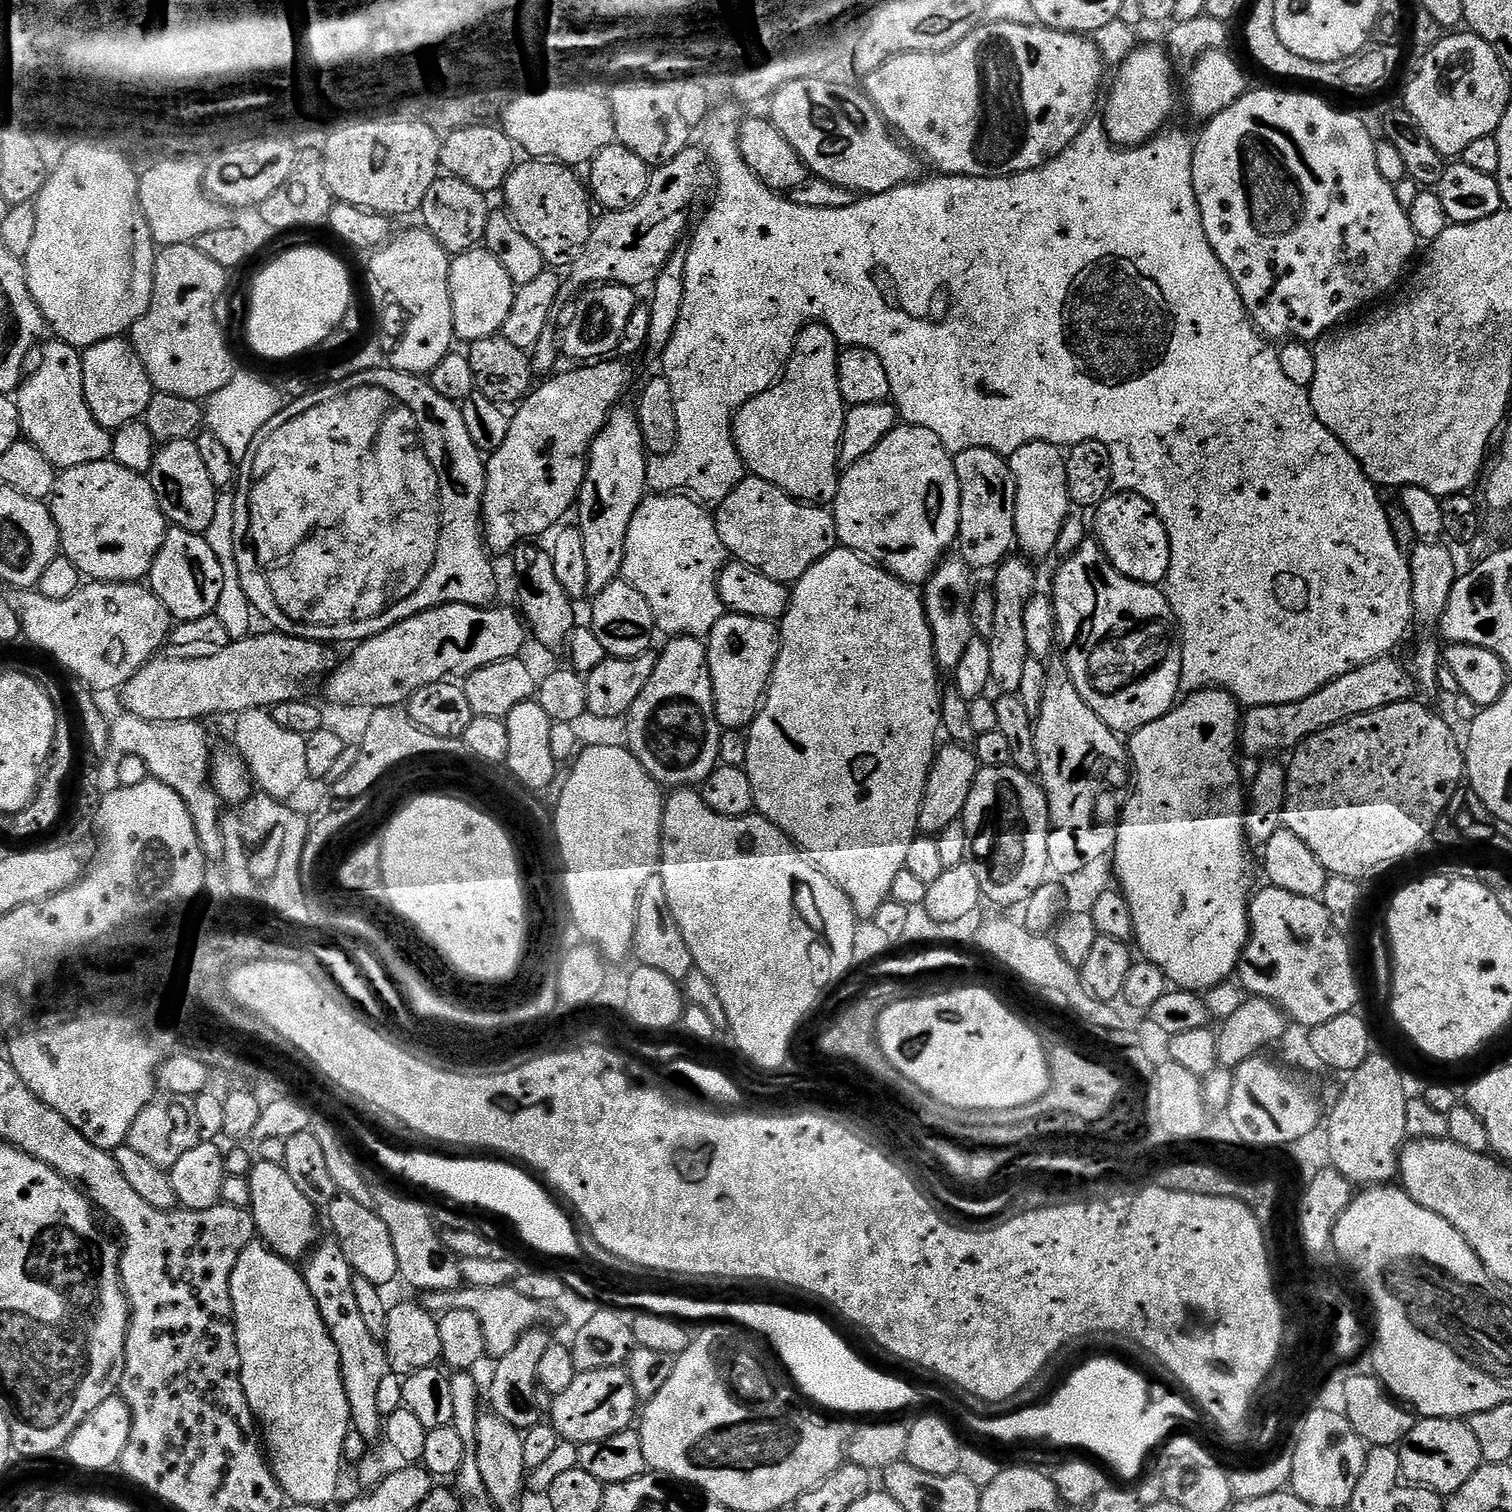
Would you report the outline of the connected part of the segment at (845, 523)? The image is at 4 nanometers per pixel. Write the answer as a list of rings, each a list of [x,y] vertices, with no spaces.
[[[901,423],[866,458],[843,469],[840,489],[834,501],[836,539],[843,547],[859,552],[866,560],[884,568],[903,584],[927,584],[937,564],[945,559],[948,547],[957,543],[960,535],[960,483],[953,453],[948,452],[938,438],[922,426]]]

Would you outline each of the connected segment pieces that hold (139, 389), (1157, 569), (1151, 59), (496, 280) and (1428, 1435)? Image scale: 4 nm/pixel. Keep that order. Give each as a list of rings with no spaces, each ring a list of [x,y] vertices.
[[[117,338],[85,348],[82,355],[86,402],[97,422],[103,428],[115,430],[126,422],[141,419],[146,406],[150,406],[154,389],[146,374],[146,366],[142,366],[142,358],[138,358],[136,347],[127,339]]]
[[[1133,492],[1109,494],[1095,509],[1094,536],[1108,561],[1126,578],[1143,584],[1163,585],[1170,570],[1170,538],[1154,506]]]
[[[1137,46],[1125,60],[1119,61],[1117,68],[1120,69],[1108,96],[1102,123],[1112,143],[1121,148],[1136,148],[1160,135],[1176,104],[1176,88],[1172,85],[1173,61],[1169,53],[1160,48]]]
[[[480,246],[470,252],[459,253],[451,261],[448,269],[448,285],[457,341],[471,342],[490,338],[503,329],[506,314],[510,314],[510,306],[514,306],[517,285],[512,283],[510,274],[502,270],[502,262],[498,262],[494,254],[490,254]]]
[[[1460,1418],[1417,1419],[1416,1425],[1406,1434],[1404,1441],[1398,1445],[1400,1453],[1400,1475],[1407,1483],[1432,1492],[1439,1492],[1447,1498],[1458,1491],[1480,1469],[1482,1450],[1470,1430],[1470,1426]]]

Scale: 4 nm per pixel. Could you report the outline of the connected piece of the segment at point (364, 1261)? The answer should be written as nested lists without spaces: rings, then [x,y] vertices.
[[[337,1194],[334,1202],[328,1204],[326,1215],[332,1223],[331,1235],[342,1246],[342,1254],[346,1254],[346,1262],[350,1262],[355,1275],[377,1286],[385,1286],[399,1277],[394,1238],[390,1238],[390,1230],[386,1230],[386,1222],[382,1222],[375,1207],[362,1206],[362,1202],[354,1202],[354,1198]]]

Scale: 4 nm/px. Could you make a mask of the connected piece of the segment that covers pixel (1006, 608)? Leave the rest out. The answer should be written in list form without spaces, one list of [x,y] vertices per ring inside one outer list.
[[[1009,558],[995,569],[996,584],[992,593],[996,599],[994,606],[994,630],[987,637],[990,646],[990,674],[992,684],[1000,687],[1004,694],[1019,693],[1022,686],[1022,674],[1026,670],[1029,654],[1026,650],[1026,630],[1022,627],[1026,622],[1026,606],[1037,591],[1036,572],[1031,568],[1029,561],[1024,558]]]

